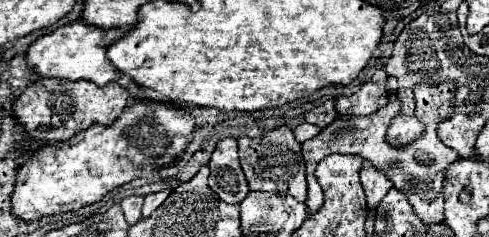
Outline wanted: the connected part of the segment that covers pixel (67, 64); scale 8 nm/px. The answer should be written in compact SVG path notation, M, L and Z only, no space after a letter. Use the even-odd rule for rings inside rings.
M74 21L70 25L58 27L56 31L38 37L30 49L28 49L28 65L40 75L40 77L60 77L70 81L88 79L100 87L114 83L122 77L122 73L110 63L106 51L114 43L114 39L124 37L130 31L130 27L112 27L112 29L100 29L96 25L88 25L82 21Z

